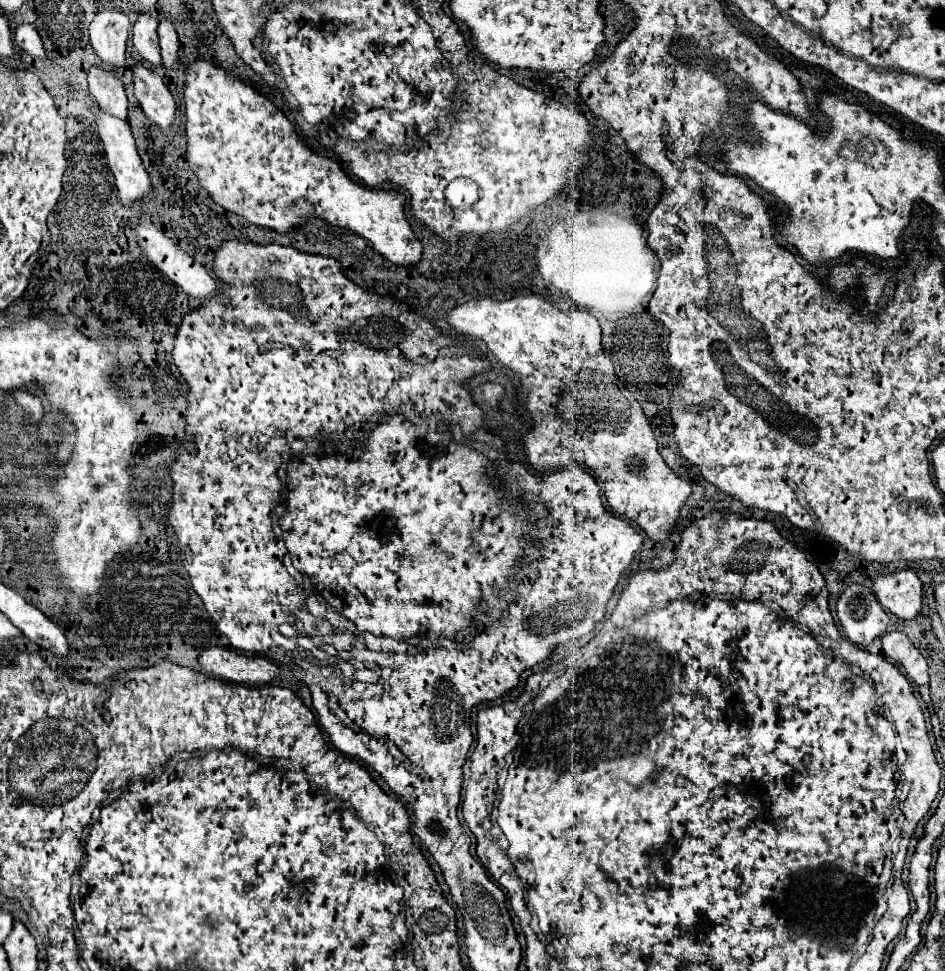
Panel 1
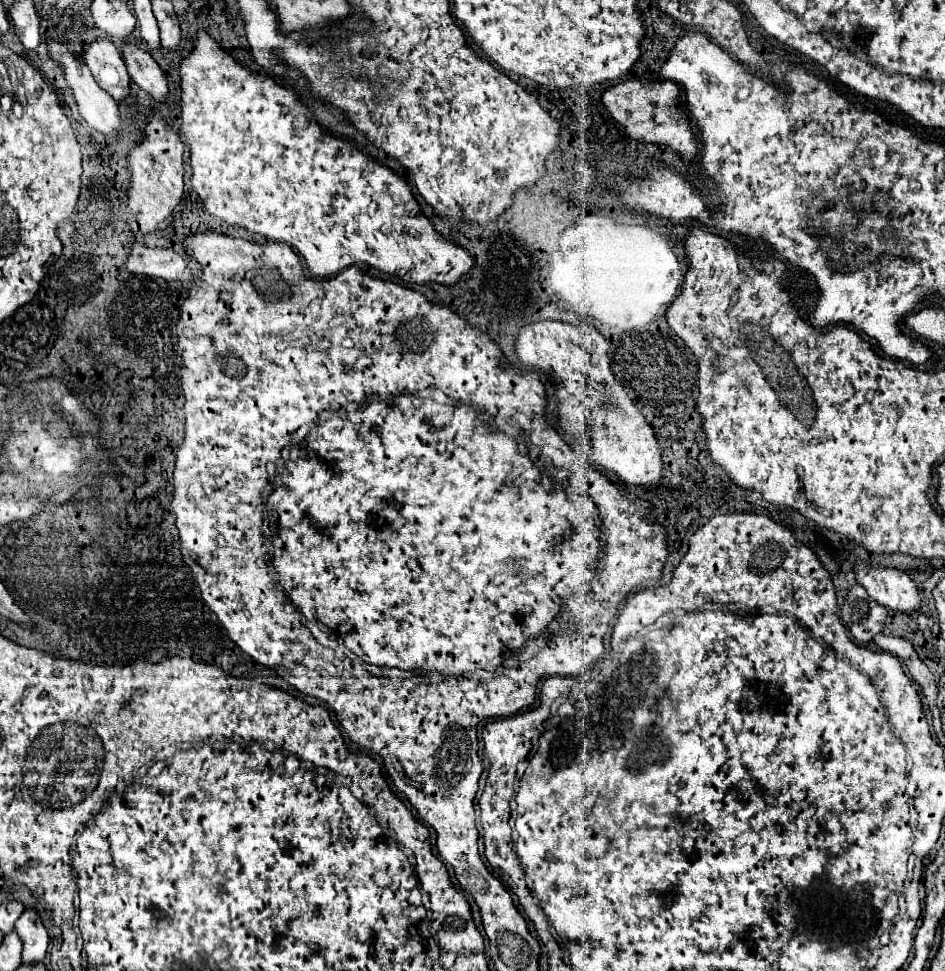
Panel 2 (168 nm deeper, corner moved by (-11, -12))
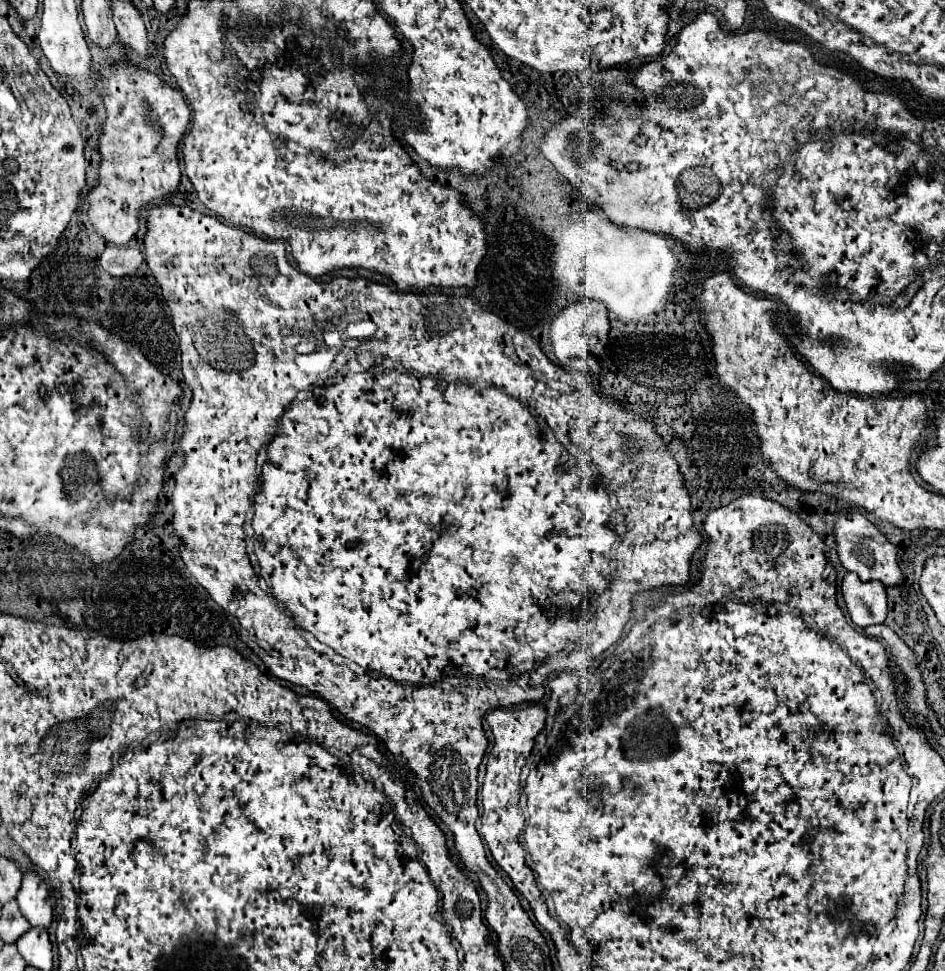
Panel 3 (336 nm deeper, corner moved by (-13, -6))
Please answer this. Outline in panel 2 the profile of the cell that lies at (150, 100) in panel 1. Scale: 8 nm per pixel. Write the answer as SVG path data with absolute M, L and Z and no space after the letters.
M125 44L123 46L123 60L127 64L127 72L131 80L143 88L153 102L165 104L169 96L169 84L165 74L161 72L159 64L151 58L151 54L137 44Z

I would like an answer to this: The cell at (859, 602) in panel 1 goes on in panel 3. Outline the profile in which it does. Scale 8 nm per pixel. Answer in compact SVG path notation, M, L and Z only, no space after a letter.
M847 574L841 592L855 626L867 628L871 624L883 624L887 616L887 596L881 582L861 582L857 574Z

